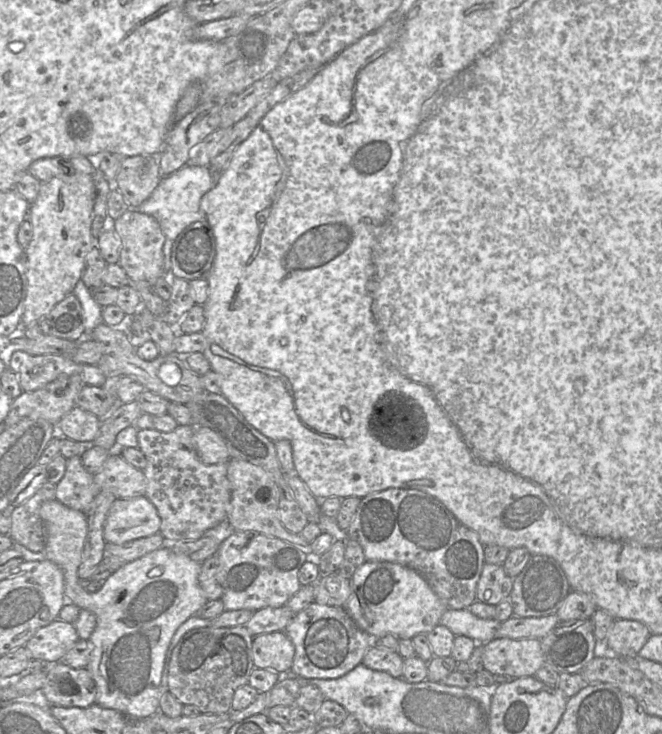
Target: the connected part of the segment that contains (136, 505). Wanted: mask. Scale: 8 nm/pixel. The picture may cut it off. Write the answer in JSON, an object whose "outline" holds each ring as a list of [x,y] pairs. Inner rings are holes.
{"outline":[[[146,497],[116,499],[104,525],[106,543],[122,545],[160,532],[161,518]]]}

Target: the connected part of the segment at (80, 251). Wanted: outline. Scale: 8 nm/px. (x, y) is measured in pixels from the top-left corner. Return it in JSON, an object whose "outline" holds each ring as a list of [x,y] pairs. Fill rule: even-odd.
{"outline":[[[74,174],[54,177],[47,182],[41,182],[37,198],[30,204],[27,218],[32,227],[32,238],[25,248],[27,260],[27,294],[21,323],[25,327],[37,325],[42,317],[48,314],[56,304],[72,294],[77,282],[81,279],[85,258],[95,245],[96,239],[91,233],[94,206],[94,181],[92,176]]]}

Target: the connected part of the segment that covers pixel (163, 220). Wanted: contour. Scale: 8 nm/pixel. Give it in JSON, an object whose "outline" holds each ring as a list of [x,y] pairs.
{"outline":[[[185,165],[172,174],[162,177],[161,181],[152,192],[150,197],[145,200],[140,206],[138,206],[137,208],[129,208],[137,209],[141,213],[153,216],[158,221],[165,236],[165,243],[163,245],[164,275],[171,276],[171,251],[174,241],[176,240],[178,235],[194,222],[206,220],[206,214],[200,208],[200,201],[203,195],[214,186],[215,175],[211,172],[209,167]]]}

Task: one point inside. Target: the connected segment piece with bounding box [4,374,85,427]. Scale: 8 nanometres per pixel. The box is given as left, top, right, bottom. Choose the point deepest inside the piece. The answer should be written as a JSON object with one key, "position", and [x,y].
{"position":[52,402]}

